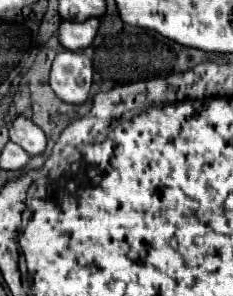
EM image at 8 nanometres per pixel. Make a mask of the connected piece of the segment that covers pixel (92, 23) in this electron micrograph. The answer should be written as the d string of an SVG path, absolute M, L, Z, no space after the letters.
M88 18L84 22L60 20L56 38L66 50L84 50L90 46L98 30L98 18Z

